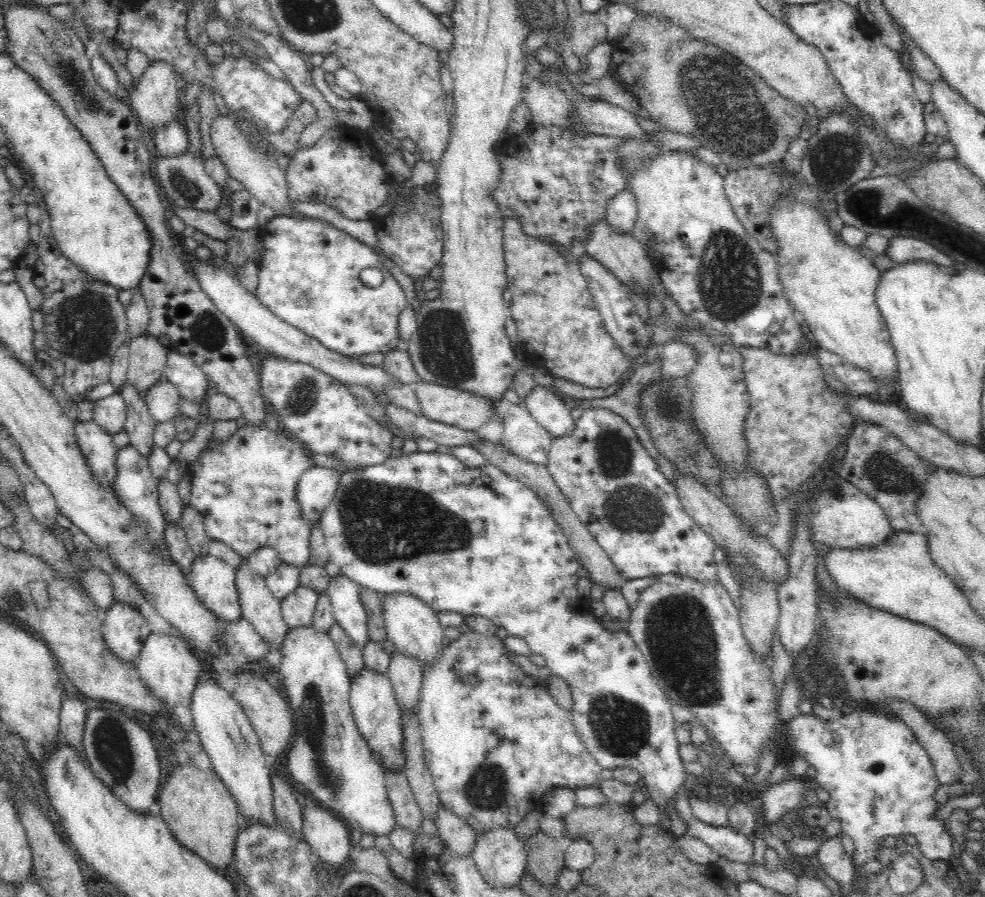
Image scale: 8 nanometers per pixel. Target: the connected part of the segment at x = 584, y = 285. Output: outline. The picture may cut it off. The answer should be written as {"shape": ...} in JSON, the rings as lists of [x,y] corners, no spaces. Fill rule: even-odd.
{"shape":[[[506,216],[503,219],[503,249],[504,249],[504,264],[505,273],[507,278],[507,285],[511,292],[511,302],[508,308],[508,312],[511,313],[512,320],[516,326],[517,334],[519,338],[519,346],[521,348],[522,358],[525,362],[532,363],[532,366],[536,369],[542,368],[546,370],[552,377],[565,378],[570,382],[576,382],[576,384],[582,384],[586,388],[603,388],[608,389],[610,386],[622,386],[622,378],[624,378],[625,372],[632,372],[630,368],[634,368],[634,360],[631,360],[629,356],[626,356],[620,346],[616,344],[614,338],[609,335],[609,332],[604,328],[603,318],[597,310],[597,306],[589,289],[586,277],[582,275],[582,271],[578,268],[578,262],[569,262],[564,255],[558,253],[557,249],[552,245],[540,241],[538,238],[528,236],[521,227],[521,224],[517,222],[515,218]]]}

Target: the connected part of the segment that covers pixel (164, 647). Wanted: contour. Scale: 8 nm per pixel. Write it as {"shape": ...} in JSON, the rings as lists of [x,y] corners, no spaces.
{"shape":[[[151,631],[146,636],[140,656],[134,665],[137,667],[144,685],[165,704],[165,708],[170,710],[170,714],[174,714],[172,710],[178,702],[184,706],[190,706],[192,690],[199,682],[199,678],[202,678],[202,668],[196,654],[186,641],[172,634]]]}

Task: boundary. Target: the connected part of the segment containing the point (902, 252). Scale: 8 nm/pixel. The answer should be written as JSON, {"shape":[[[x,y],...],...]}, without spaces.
{"shape":[[[890,238],[882,254],[898,264],[912,261],[932,262],[943,267],[952,267],[955,264],[950,256],[918,238]]]}

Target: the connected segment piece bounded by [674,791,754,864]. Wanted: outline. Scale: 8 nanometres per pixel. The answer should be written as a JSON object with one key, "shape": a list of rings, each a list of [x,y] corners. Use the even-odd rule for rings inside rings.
{"shape":[[[683,791],[676,792],[674,806],[682,820],[686,823],[687,833],[705,842],[712,850],[732,862],[750,862],[754,847],[752,837],[746,836],[732,827],[712,826],[696,819]]]}

